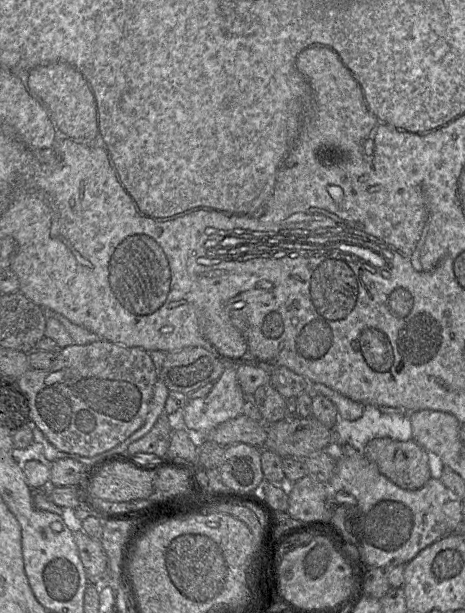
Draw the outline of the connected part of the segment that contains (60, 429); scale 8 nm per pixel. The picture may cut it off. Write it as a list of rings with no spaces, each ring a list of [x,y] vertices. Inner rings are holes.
[[[99,340],[61,349],[48,369],[30,368],[17,383],[29,400],[32,422],[56,449],[93,457],[116,447],[143,426],[158,379],[159,372],[146,350]]]

